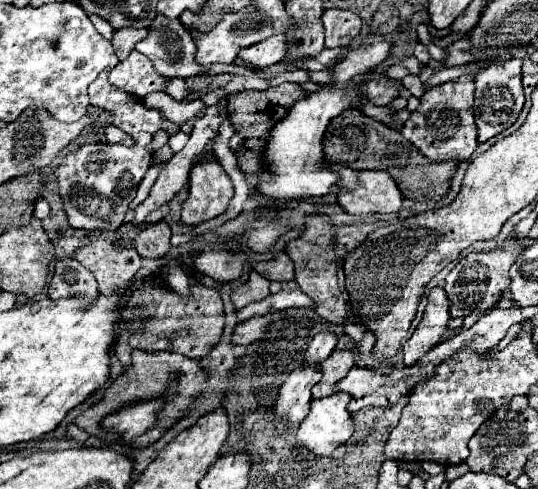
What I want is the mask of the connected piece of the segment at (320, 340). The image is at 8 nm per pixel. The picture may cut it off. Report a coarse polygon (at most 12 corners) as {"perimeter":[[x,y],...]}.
{"perimeter":[[321,331],[305,351],[303,365],[321,365],[333,353],[337,335]]}

